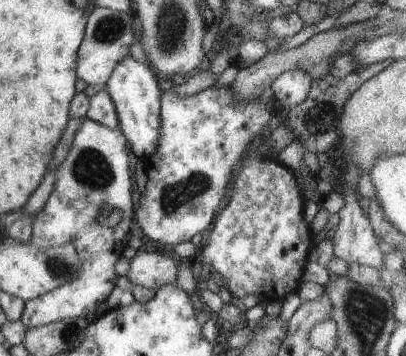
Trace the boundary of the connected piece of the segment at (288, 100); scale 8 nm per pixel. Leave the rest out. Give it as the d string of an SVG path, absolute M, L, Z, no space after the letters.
M290 69L278 75L270 87L276 101L282 105L284 110L287 110L304 101L310 85L311 78L308 73L300 69Z

